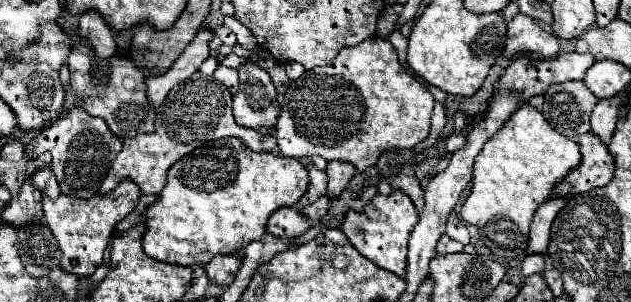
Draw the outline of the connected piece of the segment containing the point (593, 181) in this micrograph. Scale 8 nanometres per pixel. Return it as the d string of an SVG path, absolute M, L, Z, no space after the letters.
M583 134L579 138L579 150L581 150L581 166L577 170L571 170L555 188L553 196L573 196L579 192L587 192L597 186L605 186L611 182L615 172L615 162L607 150L605 144L599 142L599 138L593 138L593 134Z

